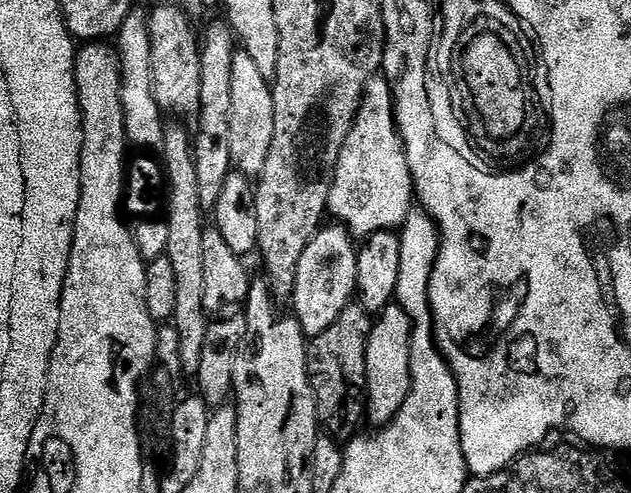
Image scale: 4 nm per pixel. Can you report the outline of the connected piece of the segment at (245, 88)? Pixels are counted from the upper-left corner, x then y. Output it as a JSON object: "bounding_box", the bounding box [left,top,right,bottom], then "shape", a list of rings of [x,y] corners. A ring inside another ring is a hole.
{"bounding_box":[230,49,275,177],"shape":[[[243,49],[237,50],[231,67],[230,149],[233,168],[247,177],[262,172],[272,143],[275,107],[270,91],[268,79],[261,75],[252,57]]]}

